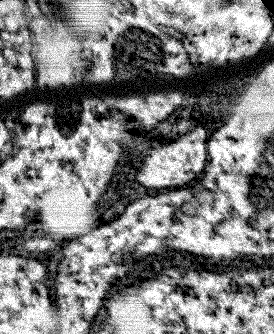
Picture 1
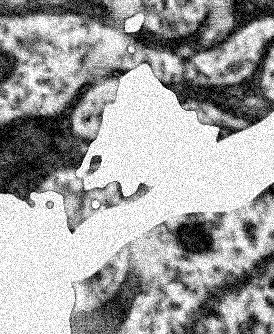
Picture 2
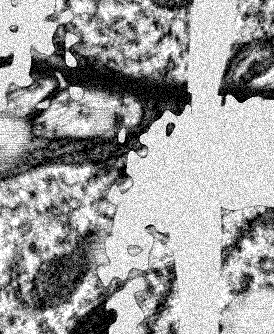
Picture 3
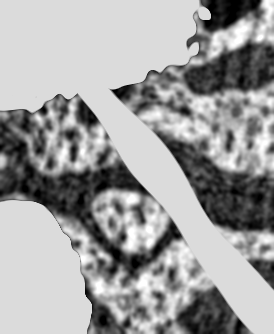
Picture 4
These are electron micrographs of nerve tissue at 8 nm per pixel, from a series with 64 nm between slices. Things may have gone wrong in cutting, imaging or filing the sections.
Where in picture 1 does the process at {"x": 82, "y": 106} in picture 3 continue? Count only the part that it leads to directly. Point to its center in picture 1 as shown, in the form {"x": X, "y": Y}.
{"x": 179, "y": 162}

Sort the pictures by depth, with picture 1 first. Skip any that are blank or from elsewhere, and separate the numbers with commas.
1, 3, 4, 2

